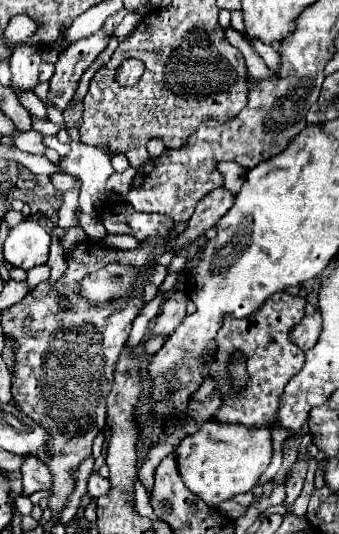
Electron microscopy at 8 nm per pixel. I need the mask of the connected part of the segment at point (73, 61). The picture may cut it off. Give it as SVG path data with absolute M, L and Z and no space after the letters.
M104 30L82 38L74 44L70 44L58 58L54 76L50 78L50 90L48 90L48 104L64 112L68 104L72 102L80 76L86 72L86 68L96 60L96 56L106 48L108 36Z

